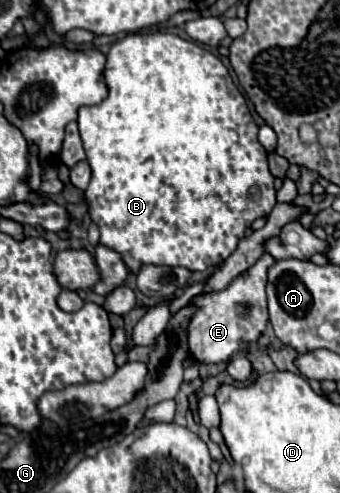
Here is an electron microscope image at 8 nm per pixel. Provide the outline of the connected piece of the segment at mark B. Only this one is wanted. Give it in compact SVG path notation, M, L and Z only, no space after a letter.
M132 33L126 35L124 39L116 41L108 55L106 55L106 71L104 71L106 83L108 83L108 97L90 107L82 107L78 111L78 127L80 127L80 137L84 141L84 151L88 157L88 163L92 167L92 179L90 185L86 187L86 203L88 203L88 213L92 221L100 229L100 243L108 249L114 249L116 253L122 255L124 263L136 273L140 265L152 263L152 265L178 265L186 267L190 271L206 271L210 267L222 265L230 253L234 253L238 241L244 237L246 229L256 221L258 217L266 217L270 209L276 205L276 189L274 189L274 177L268 169L266 161L266 151L258 143L258 125L254 123L252 115L248 113L246 99L242 93L236 89L234 81L228 75L228 69L222 65L222 61L212 55L210 51L198 47L192 41L180 39L178 35L172 33Z

